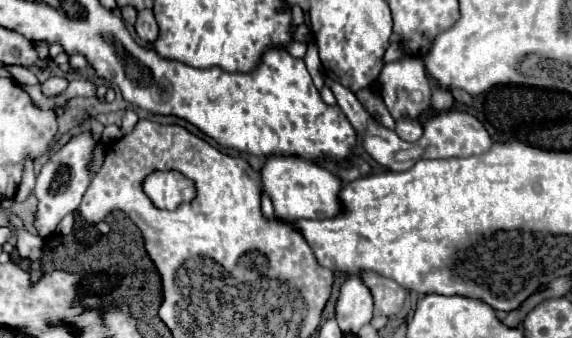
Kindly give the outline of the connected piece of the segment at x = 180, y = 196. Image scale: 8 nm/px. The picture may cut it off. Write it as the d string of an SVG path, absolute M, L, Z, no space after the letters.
M152 171L142 181L142 189L156 205L156 209L168 209L174 211L182 203L192 201L196 197L196 183L188 181L180 171Z

